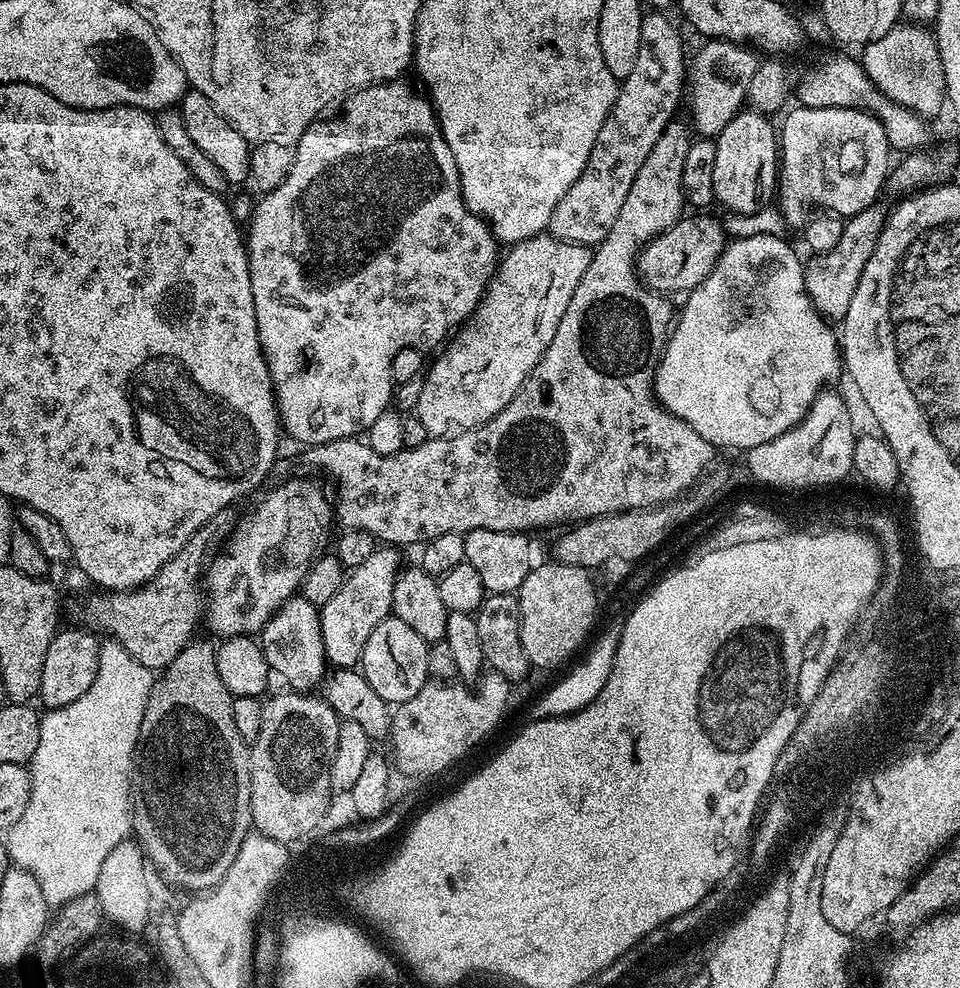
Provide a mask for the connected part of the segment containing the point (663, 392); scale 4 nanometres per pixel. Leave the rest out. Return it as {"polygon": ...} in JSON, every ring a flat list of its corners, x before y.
{"polygon":[[770,234,733,239,717,261,715,271,711,272,698,287,687,293,688,301,685,302,684,309,681,312,679,309,675,317,668,337,668,345,664,347,664,354,656,367,654,381,656,399,663,404,667,412,673,412,678,419,686,421,691,428,702,434,702,438,706,438,706,442,710,442,720,450,723,448,747,450,764,442,770,442,771,439,778,438,780,434,785,434,804,419,816,396,832,384,831,380,842,376,842,349,837,333,835,331,832,333,833,325,813,306,804,285,802,259,800,260,799,254,784,239,783,235,771,236]]}

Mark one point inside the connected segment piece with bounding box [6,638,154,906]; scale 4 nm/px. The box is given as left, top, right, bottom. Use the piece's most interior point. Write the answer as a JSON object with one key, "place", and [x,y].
{"place":[80,807]}

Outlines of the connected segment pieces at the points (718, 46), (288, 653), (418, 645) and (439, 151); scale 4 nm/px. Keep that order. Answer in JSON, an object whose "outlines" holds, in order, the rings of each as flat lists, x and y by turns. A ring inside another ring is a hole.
{"outlines":[[[708,38,703,43,696,57,690,60,690,124,701,137,715,138,745,107,752,91,750,82,754,78,754,70,758,70,761,57,748,44,736,44,732,40]],[[297,594,286,601,274,615,266,622,266,626,261,628,258,639,262,646,262,654,266,654,266,662,273,673,276,672,285,680,289,689,307,693,309,690,316,690,321,687,330,665,328,655,322,646,322,630,320,629,320,610,315,604,302,594]],[[388,616,378,626,374,626,374,634,366,641,366,650,362,650,358,668,363,672,366,682,374,686,374,694,382,698,390,706,410,702,424,684,429,683,428,645,421,636,414,634,406,622,396,616]],[[403,79,389,80,386,84,360,88,343,101,344,113,341,116,333,120,324,118,311,124,294,146,296,157,294,166,290,166,290,174,286,174,286,182,263,193,260,201,255,201,246,224,250,286,254,294,260,346,268,361,268,372,272,375,283,431,287,435,289,432,303,446,356,438,367,433,368,427,378,419,378,414,389,411,393,403,394,385,390,365,394,362,394,354,403,348,439,349,449,339,448,331,455,324,463,325,475,313,480,299,484,297,485,288,496,272,498,241,487,222,473,214,462,198,458,166,454,162,454,154,450,154,450,146,446,146,444,135,440,133,440,121,436,118,432,101,427,95,420,93,419,96,412,92,411,86,404,83],[308,340,340,340,340,360,336,360,336,356,316,356,316,360,304,360,304,352,308,352,304,344,308,344]]]}

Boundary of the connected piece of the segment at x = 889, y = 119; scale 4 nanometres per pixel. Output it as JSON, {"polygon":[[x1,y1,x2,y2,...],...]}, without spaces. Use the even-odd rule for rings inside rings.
{"polygon":[[828,56,821,64,816,64,805,76,799,77,794,88,794,96,805,108,862,108,878,118,880,125,886,130,889,149,900,151,900,154,919,152,927,149,932,140,932,128,925,117,914,110,886,98,874,86,874,82,866,74,863,63,859,59,851,60,848,56]]}

